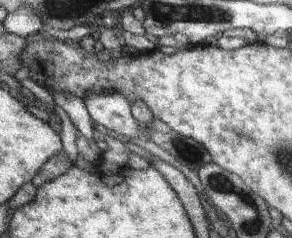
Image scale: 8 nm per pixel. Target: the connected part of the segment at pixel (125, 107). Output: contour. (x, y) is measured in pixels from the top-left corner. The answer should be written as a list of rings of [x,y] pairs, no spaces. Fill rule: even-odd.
[[[121,93],[89,95],[83,100],[91,121],[126,137],[138,137],[137,121],[131,116],[130,105]]]

